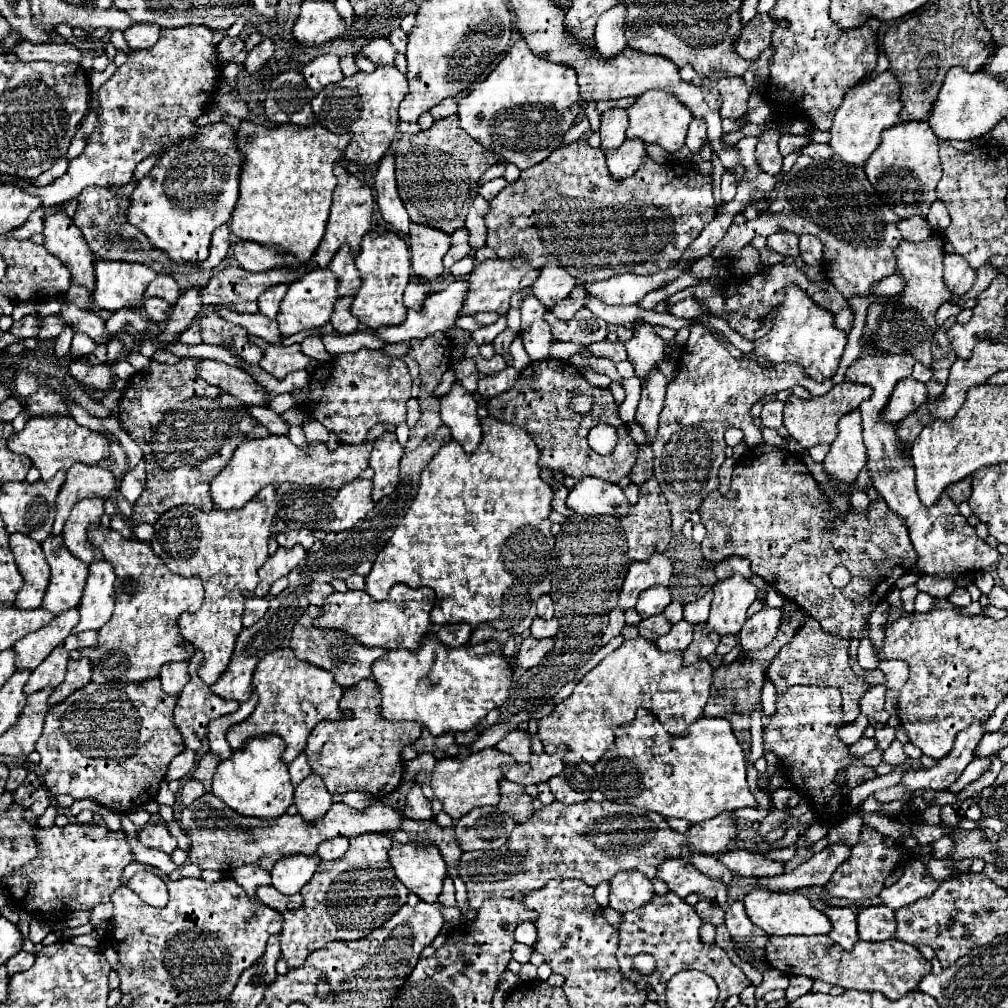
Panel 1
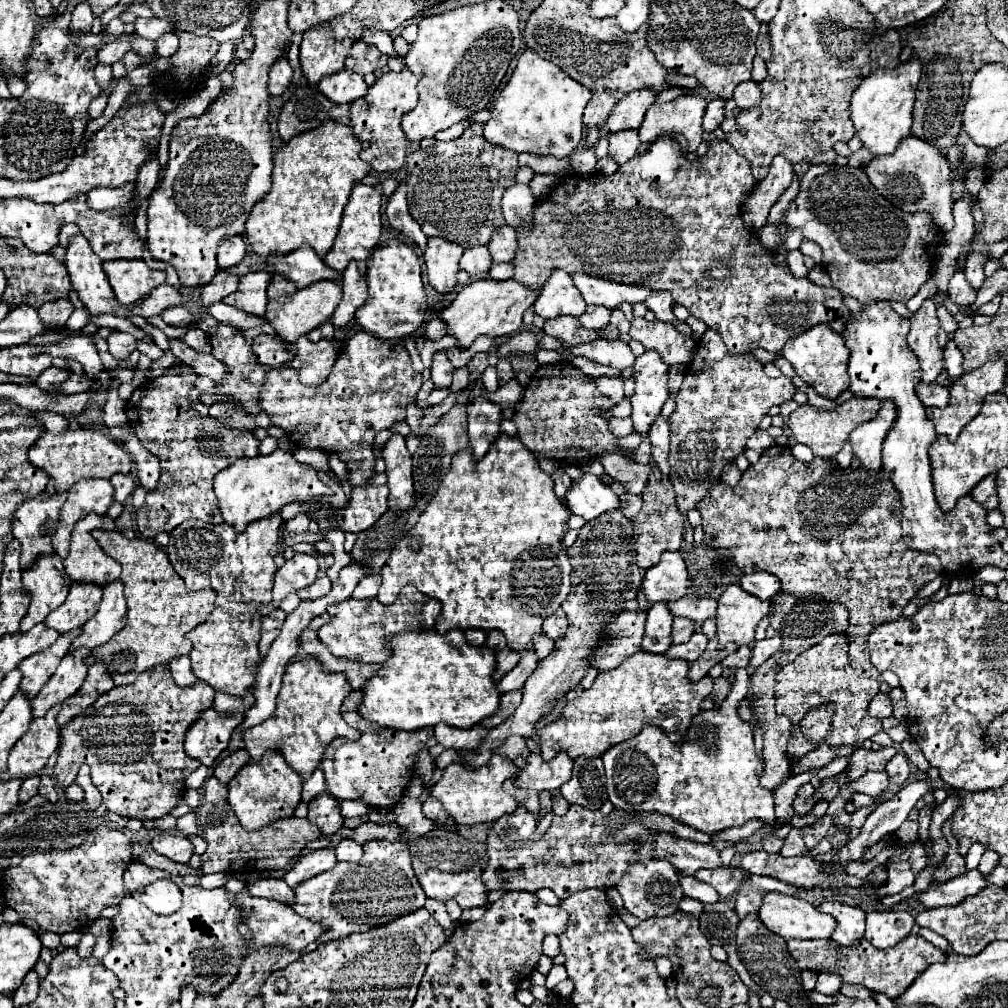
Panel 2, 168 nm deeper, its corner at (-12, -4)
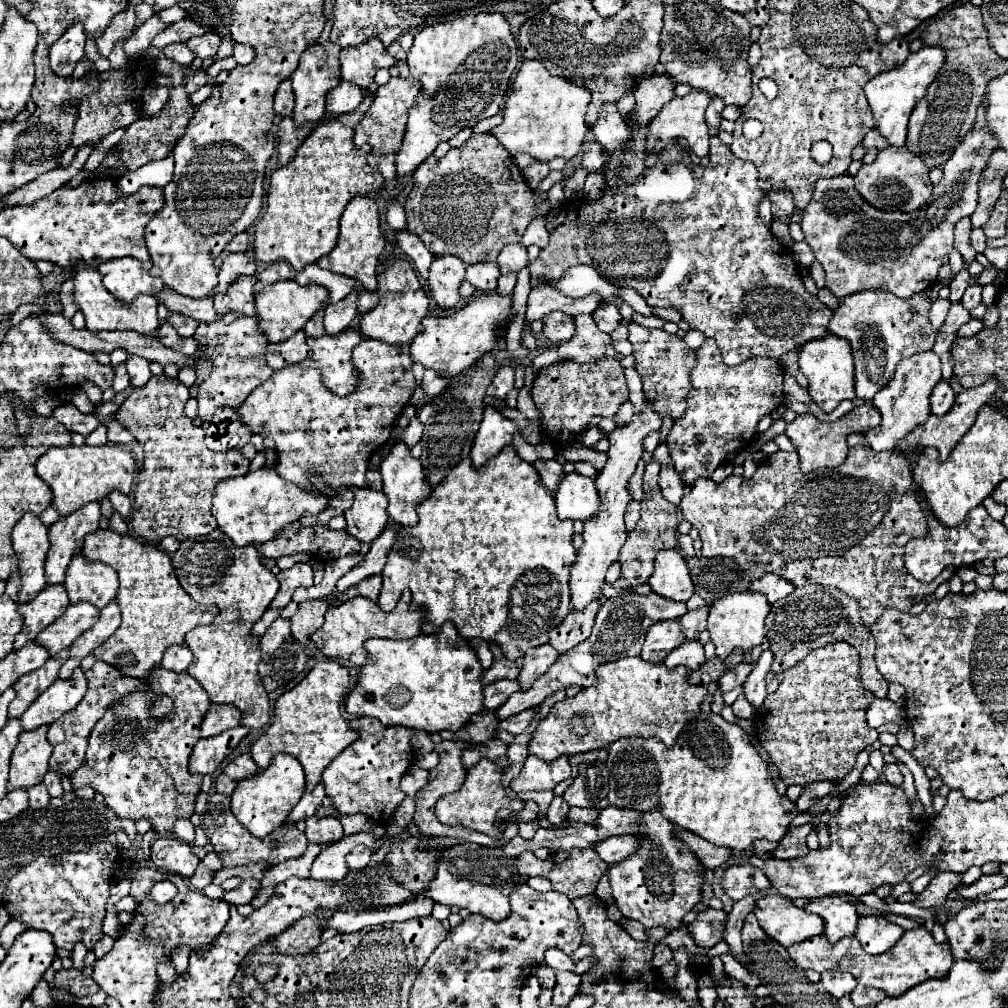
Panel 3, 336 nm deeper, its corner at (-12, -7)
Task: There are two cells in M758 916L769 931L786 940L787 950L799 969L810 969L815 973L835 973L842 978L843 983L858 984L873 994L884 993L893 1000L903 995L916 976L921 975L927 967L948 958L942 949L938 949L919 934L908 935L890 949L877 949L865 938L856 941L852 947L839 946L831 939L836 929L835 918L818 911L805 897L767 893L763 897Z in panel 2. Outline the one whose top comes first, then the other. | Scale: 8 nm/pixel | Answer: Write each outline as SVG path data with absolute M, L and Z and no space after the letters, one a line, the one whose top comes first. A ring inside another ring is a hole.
M767 893L763 897L761 908L758 912L763 925L772 933L776 933L785 940L813 940L833 936L836 929L835 918L826 913L821 913L805 897L790 896L783 893Z
M919 934L908 935L890 949L877 949L865 938L856 941L852 947L839 946L831 937L813 940L791 939L786 942L787 950L799 969L810 969L815 973L835 973L842 978L843 983L858 984L873 994L884 993L893 1000L903 995L916 976L921 975L927 967L944 962L948 958L942 949L938 949Z

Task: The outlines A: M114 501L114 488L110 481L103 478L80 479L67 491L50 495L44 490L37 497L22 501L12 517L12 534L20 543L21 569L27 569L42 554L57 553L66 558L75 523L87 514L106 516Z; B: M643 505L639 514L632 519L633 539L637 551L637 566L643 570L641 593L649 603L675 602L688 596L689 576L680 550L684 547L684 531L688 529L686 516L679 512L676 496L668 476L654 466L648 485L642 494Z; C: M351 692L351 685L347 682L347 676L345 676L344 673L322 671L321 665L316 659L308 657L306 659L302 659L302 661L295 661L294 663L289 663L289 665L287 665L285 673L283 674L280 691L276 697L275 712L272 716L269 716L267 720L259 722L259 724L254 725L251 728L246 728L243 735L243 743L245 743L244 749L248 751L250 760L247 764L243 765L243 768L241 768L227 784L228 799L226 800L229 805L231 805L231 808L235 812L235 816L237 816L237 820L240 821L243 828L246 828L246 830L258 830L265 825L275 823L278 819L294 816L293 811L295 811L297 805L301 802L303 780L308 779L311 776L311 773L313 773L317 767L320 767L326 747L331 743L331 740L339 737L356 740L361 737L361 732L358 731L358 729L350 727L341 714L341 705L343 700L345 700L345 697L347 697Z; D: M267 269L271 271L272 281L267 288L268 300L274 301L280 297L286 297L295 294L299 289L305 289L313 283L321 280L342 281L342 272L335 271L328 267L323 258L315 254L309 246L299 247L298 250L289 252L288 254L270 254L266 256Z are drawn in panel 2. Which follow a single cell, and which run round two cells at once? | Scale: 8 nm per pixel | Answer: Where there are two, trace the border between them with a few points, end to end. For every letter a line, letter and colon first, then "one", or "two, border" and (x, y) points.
A: two, border (66, 491), (66, 498), (59, 511), (58, 525), (51, 538), (54, 552)
B: two, border (679, 552), (666, 550), (653, 566), (649, 566), (643, 571)
C: two, border (250, 760), (258, 760), (269, 750), (275, 749), (302, 780)
D: two, border (272, 274), (276, 273), (284, 276), (297, 290)

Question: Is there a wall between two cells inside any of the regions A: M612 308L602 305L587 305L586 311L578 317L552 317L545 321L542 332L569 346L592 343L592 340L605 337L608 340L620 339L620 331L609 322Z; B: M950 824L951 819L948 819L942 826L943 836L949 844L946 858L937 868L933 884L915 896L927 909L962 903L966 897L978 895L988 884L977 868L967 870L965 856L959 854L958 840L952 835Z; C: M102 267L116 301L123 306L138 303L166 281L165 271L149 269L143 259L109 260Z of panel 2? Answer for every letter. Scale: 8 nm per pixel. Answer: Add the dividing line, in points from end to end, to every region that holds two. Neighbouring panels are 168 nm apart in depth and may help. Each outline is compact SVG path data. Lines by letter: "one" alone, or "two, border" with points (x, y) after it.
A: two, border (578, 317), (577, 320), (588, 329), (597, 329), (609, 323)
B: two, border (967, 872), (950, 878), (933, 883)
C: one

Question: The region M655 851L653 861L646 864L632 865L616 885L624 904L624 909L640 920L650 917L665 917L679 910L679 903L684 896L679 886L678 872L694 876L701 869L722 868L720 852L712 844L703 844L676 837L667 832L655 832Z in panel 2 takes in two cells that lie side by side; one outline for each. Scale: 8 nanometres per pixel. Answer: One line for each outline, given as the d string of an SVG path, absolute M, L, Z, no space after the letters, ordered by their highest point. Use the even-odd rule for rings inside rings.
M655 832L655 851L654 857L656 859L665 859L674 865L678 872L683 875L694 876L694 873L701 869L720 869L722 868L720 852L715 849L712 844L703 844L686 839L676 837L667 832Z
M653 859L650 863L632 865L616 885L624 904L624 909L640 920L650 917L665 917L679 910L679 903L684 896L679 886L678 869L665 859Z

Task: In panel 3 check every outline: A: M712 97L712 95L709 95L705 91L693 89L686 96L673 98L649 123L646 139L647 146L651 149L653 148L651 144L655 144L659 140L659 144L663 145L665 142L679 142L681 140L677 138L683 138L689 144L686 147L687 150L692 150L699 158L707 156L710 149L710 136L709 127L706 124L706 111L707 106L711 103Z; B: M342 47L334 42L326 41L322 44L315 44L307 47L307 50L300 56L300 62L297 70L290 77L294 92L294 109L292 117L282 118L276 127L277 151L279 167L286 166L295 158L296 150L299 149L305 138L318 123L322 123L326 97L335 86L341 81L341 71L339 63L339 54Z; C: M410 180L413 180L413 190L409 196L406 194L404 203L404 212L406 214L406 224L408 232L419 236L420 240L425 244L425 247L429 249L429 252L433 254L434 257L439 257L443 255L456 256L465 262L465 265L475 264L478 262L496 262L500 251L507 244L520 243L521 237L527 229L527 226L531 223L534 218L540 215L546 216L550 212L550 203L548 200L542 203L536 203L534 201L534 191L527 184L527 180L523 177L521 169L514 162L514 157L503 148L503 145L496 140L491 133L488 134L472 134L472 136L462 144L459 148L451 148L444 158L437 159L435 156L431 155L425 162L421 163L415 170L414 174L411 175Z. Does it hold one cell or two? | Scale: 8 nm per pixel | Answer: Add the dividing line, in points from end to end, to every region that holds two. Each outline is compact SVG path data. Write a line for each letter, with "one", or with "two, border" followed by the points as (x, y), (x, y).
A: one
B: two, border (292, 116), (292, 121), (298, 126), (306, 123), (313, 123), (315, 125)
C: one

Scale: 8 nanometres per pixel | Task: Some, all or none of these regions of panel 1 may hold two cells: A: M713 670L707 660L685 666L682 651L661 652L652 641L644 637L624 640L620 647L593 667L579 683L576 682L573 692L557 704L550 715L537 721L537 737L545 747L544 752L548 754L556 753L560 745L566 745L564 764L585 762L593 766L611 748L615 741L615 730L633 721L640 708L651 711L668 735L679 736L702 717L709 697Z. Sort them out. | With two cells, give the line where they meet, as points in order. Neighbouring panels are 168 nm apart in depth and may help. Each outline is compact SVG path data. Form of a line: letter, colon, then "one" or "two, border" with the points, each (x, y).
A: one

